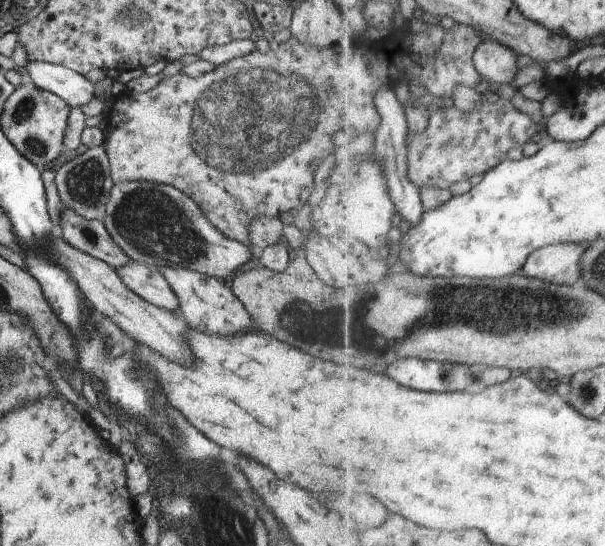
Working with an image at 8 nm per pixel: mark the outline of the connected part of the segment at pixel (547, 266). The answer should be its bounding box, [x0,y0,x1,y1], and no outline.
[522,243,589,285]

